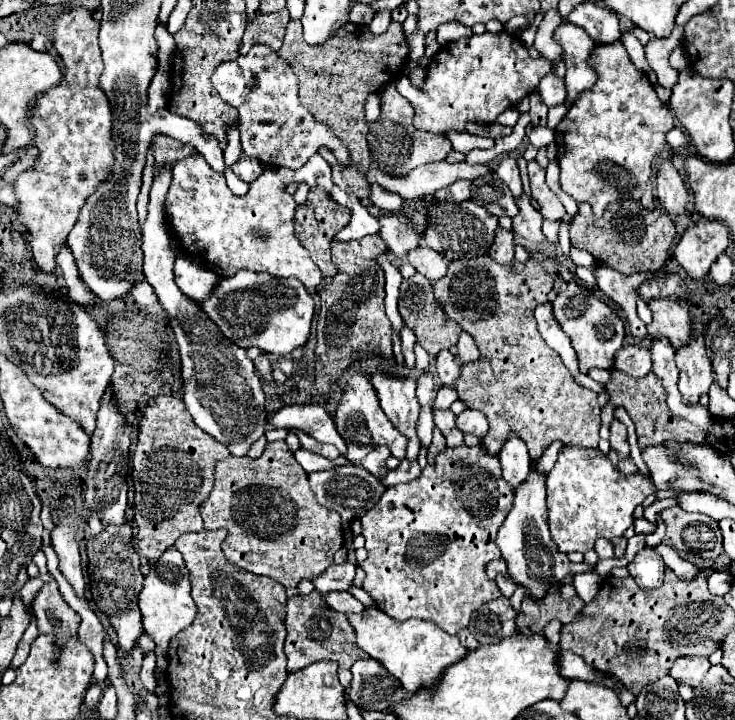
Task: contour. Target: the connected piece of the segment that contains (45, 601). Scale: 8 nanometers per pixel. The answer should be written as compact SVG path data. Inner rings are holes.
M51 579L41 587L33 599L33 613L39 633L49 633L59 639L75 637L79 627L79 615L65 603L57 589L57 581Z

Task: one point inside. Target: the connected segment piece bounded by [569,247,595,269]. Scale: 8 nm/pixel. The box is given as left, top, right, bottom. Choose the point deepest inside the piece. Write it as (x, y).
(582, 258)

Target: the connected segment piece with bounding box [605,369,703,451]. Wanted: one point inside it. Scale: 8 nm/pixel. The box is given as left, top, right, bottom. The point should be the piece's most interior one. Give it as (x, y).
(645, 399)

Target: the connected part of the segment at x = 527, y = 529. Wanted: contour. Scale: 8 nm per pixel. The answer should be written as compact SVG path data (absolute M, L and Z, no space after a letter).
M535 461L531 463L531 475L523 481L523 487L515 489L513 507L497 533L497 545L501 549L503 559L509 565L511 579L515 583L523 585L529 591L529 595L535 599L541 599L549 591L551 583L553 583L553 587L557 587L561 579L593 569L587 563L579 563L579 565L571 563L567 559L567 555L563 555L555 549L555 543L551 541L551 533L549 533L549 525L547 525L545 475L535 469Z

